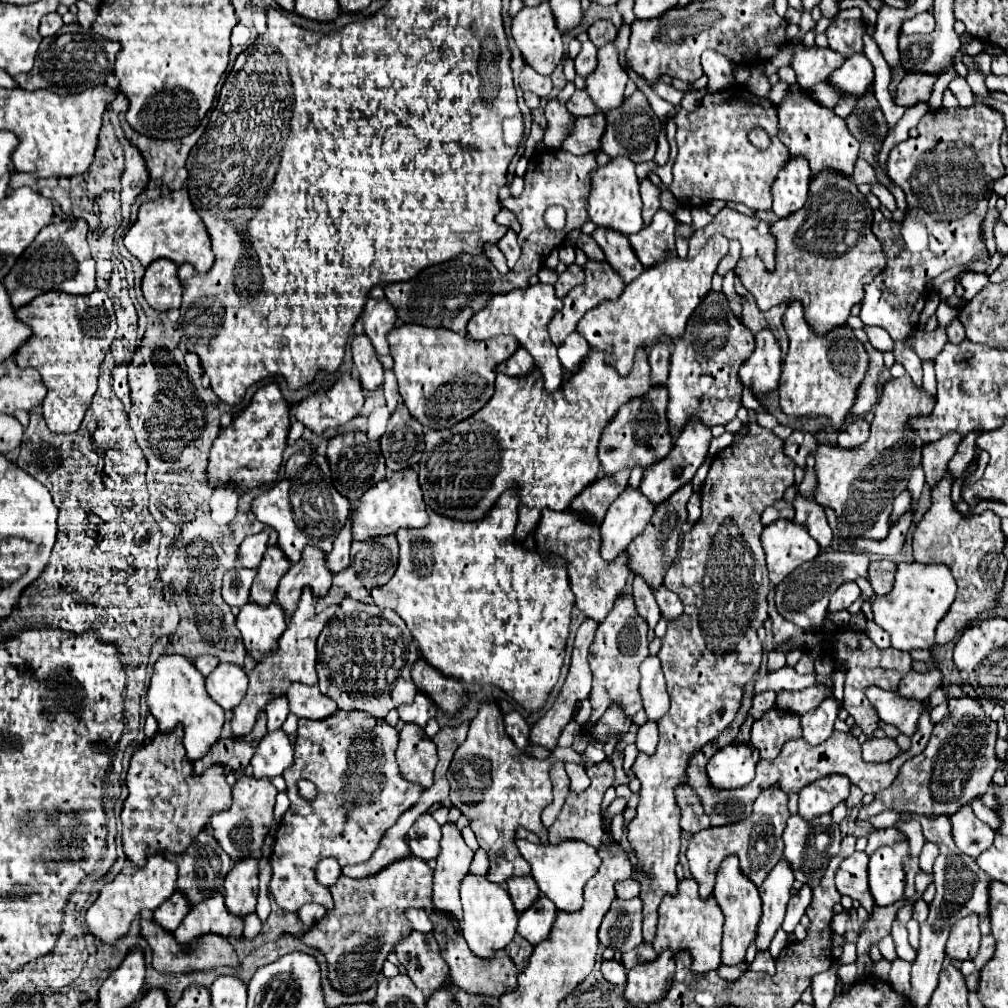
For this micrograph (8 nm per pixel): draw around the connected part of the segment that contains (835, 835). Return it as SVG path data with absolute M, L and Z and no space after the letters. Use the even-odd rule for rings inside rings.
M793 815L793 817L789 817L787 827L783 831L783 841L785 841L783 859L793 869L795 879L813 889L815 885L819 885L829 861L839 853L841 831L839 831L839 825L835 825L831 821L831 815L817 817L815 821L803 821L799 815ZM803 843L807 843L807 845L803 845Z

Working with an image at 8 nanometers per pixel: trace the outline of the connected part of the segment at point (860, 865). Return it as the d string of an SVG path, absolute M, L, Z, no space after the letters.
M855 851L847 859L849 859L849 875L845 875L845 873L839 875L839 869L837 869L835 885L841 895L849 895L853 901L859 901L861 907L865 907L871 913L875 903L867 889L867 861L869 861L869 857L867 857L867 853Z

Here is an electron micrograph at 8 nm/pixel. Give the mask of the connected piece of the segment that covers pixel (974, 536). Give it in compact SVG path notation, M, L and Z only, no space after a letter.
M945 475L943 481L933 489L931 509L925 513L913 535L913 557L917 563L941 563L949 567L953 579L957 581L957 599L951 605L951 613L939 623L935 641L939 645L955 639L971 621L977 621L981 613L995 609L999 605L999 593L1003 591L1007 559L1003 557L1005 535L1001 531L1001 519L985 511L981 515L961 515L955 511L951 501L951 477Z

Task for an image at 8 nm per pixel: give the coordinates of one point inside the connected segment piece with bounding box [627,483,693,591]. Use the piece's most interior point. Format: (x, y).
(651, 554)

